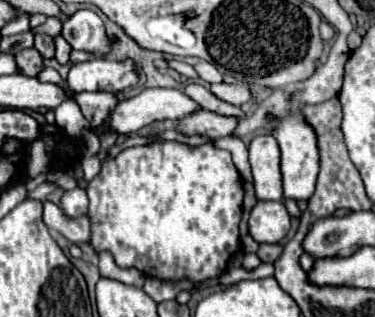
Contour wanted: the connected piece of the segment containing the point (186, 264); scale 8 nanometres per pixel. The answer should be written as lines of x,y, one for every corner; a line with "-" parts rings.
178,141
150,143
124,149
116,159
102,161
102,171
88,183
92,221
92,249
110,251
120,267
148,267
154,277
166,281
218,277
232,253
240,247
238,225
242,219
242,179
228,151
212,145
190,147

